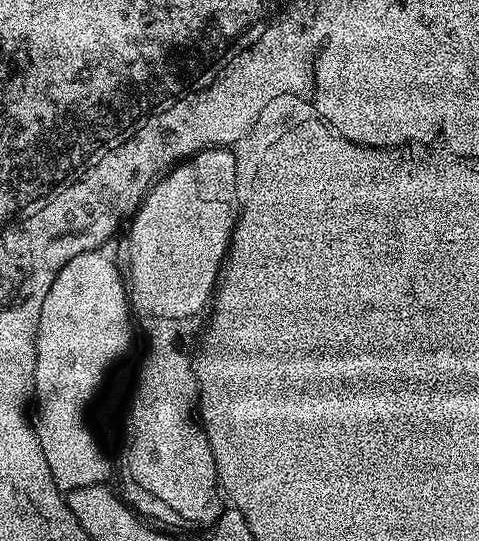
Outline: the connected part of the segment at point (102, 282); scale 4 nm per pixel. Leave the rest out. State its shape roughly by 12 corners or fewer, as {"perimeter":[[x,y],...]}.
{"perimeter":[[101,251],[68,261],[38,320],[34,425],[80,426],[128,348],[126,282]]}

